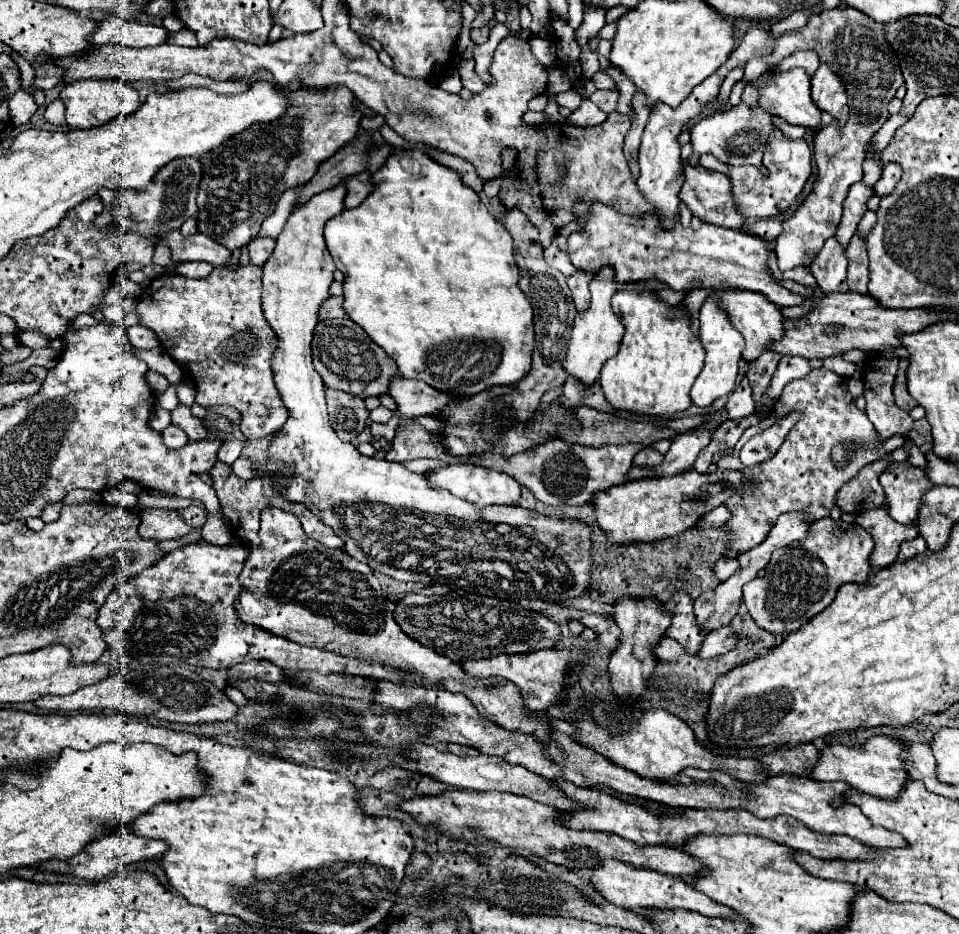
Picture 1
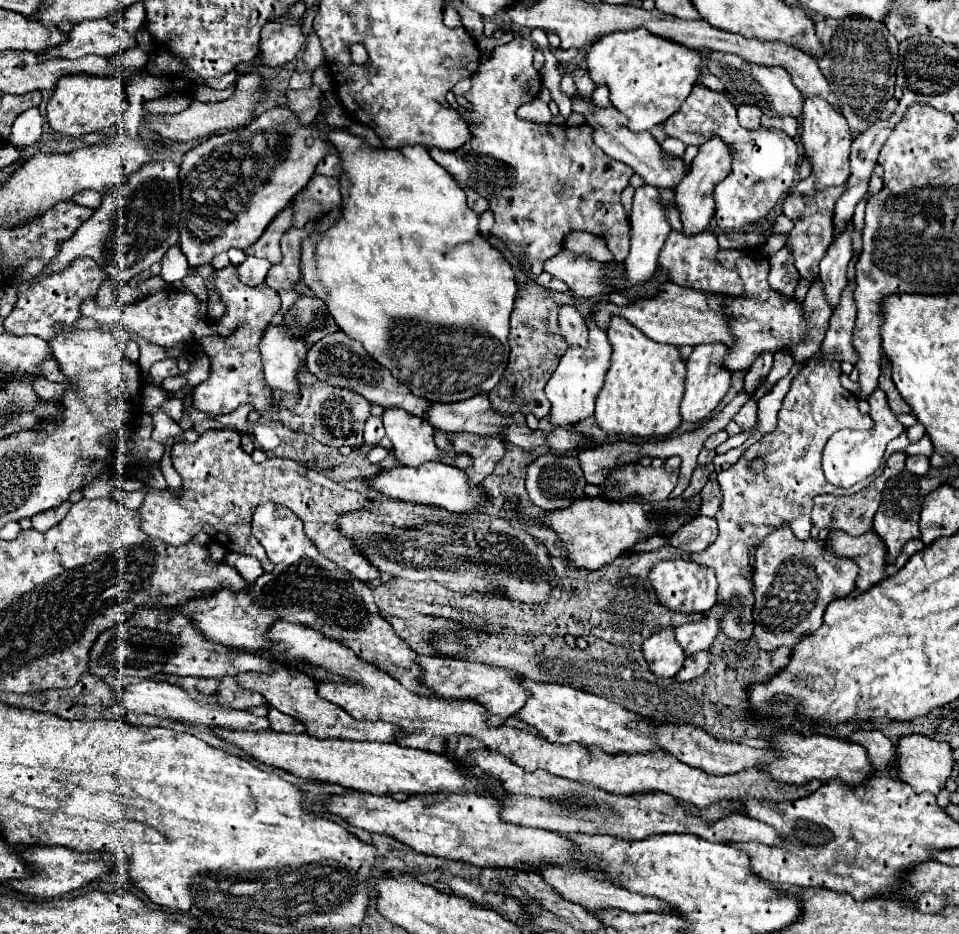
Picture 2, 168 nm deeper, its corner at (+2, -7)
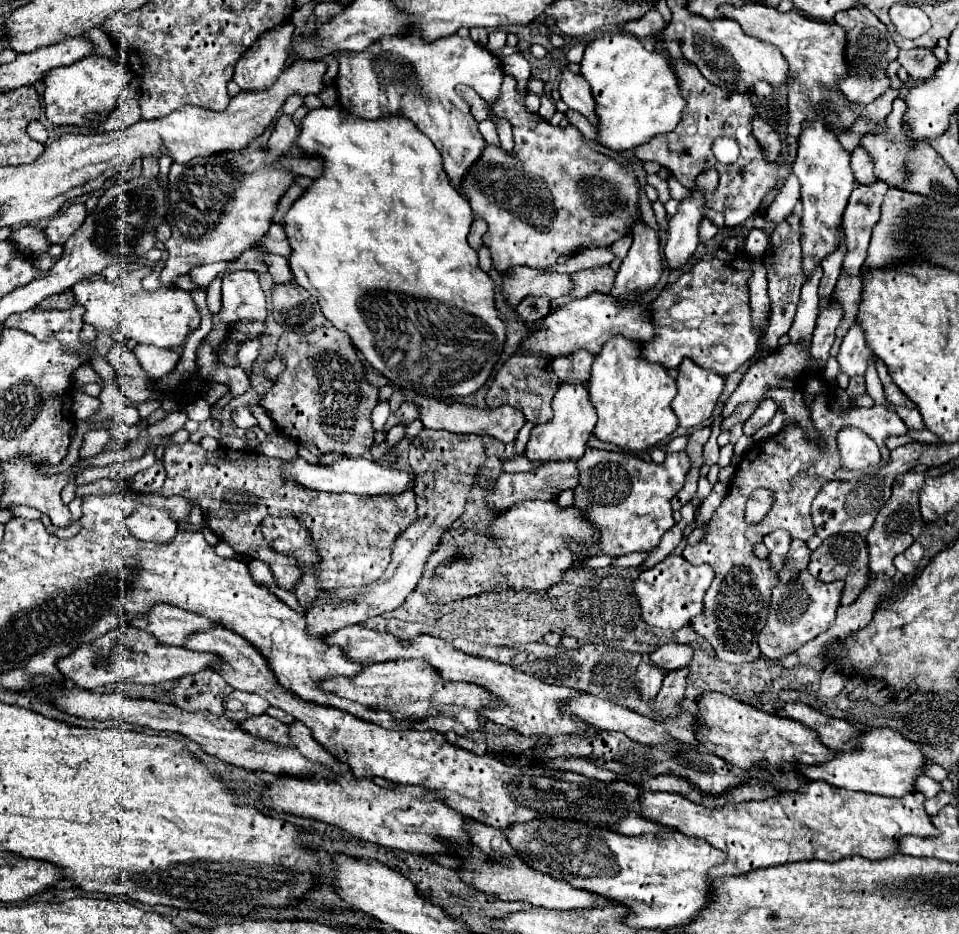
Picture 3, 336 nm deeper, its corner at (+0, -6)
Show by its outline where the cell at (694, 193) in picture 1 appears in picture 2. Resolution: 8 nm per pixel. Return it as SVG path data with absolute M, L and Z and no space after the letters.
M591 99L573 101L573 111L585 115L587 123L591 127L595 127L595 145L599 149L603 149L611 159L629 165L639 177L643 177L643 181L647 185L653 185L657 189L673 189L673 191L679 187L679 183L683 181L683 177L689 173L689 167L685 165L685 161L681 157L667 155L661 149L661 145L653 139L653 135L649 131L641 131L641 133L631 131L627 127L627 117L621 115L615 107L609 107L609 109L593 113L589 109L589 105L591 105Z

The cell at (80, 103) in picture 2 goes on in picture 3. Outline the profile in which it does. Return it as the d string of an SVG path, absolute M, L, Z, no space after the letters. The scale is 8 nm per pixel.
M85 56L83 60L77 60L71 66L63 66L63 68L55 68L51 72L45 74L43 84L45 84L45 92L43 92L43 102L45 102L45 114L47 120L61 126L61 124L75 124L75 126L83 126L89 120L85 120L87 112L113 112L119 104L119 100L125 98L125 90L127 90L127 72L125 68L107 58L107 56Z

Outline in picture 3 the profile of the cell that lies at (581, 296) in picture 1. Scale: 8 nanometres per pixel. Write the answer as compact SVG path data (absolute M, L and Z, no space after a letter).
M575 352L573 356L561 356L551 362L553 372L563 384L585 384L589 380L589 368L593 356L589 352Z

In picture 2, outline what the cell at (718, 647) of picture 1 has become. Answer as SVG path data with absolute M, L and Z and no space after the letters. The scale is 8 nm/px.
M701 651L701 653L693 653L687 657L685 665L681 667L681 671L675 675L677 681L691 681L695 677L701 677L709 667L709 651Z

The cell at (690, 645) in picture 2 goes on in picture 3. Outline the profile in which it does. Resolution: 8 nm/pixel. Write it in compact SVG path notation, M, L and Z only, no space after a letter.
M665 644L665 646L659 646L653 654L649 654L649 660L657 668L671 672L687 666L691 656L693 656L693 648L687 644Z

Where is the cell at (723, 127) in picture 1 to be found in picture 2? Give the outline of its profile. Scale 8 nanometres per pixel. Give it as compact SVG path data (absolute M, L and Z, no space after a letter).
M713 135L707 143L703 143L699 147L699 153L691 163L689 177L685 177L685 181L681 181L681 189L677 189L677 193L675 193L675 201L679 205L685 235L701 233L701 229L705 229L709 225L709 221L713 217L713 197L711 197L713 185L729 175L731 163L733 163L733 149L721 137Z

